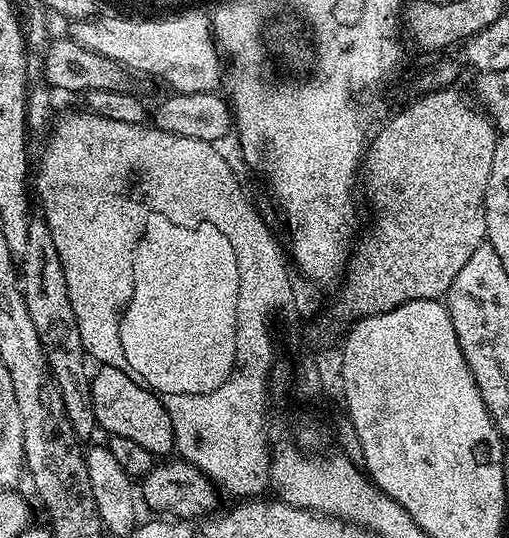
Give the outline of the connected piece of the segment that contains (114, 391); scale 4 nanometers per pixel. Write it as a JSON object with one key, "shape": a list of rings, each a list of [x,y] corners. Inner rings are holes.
{"shape":[[[109,364],[95,369],[91,376],[91,405],[96,425],[102,431],[104,428],[108,437],[120,436],[137,442],[155,458],[170,457],[175,452],[173,422],[158,396],[144,388],[130,372],[120,372]]]}

